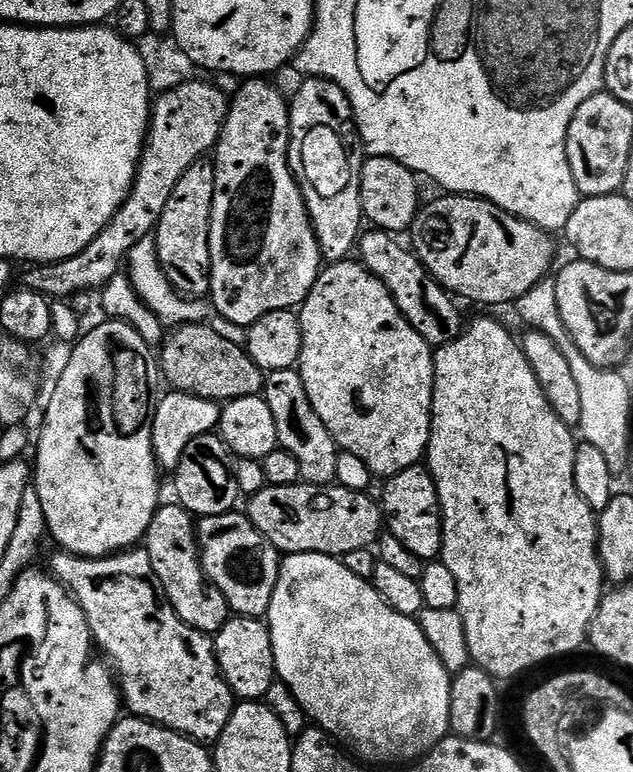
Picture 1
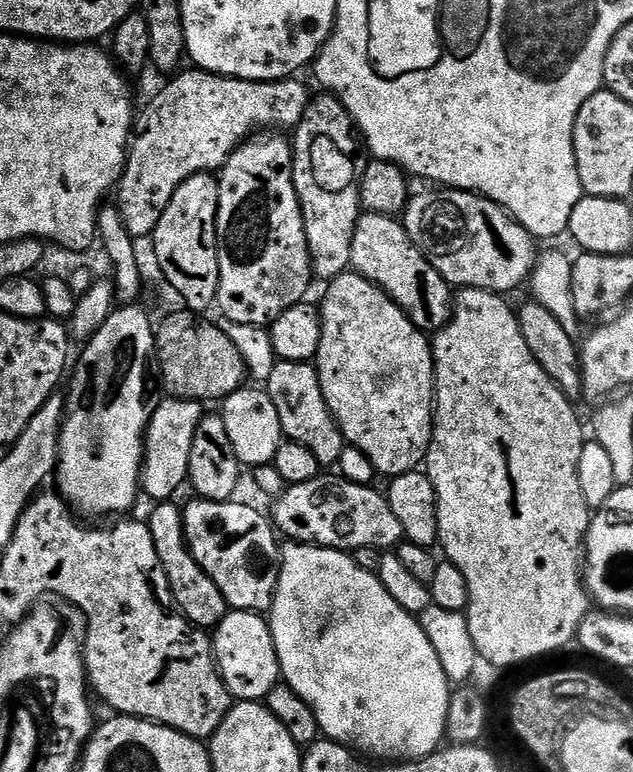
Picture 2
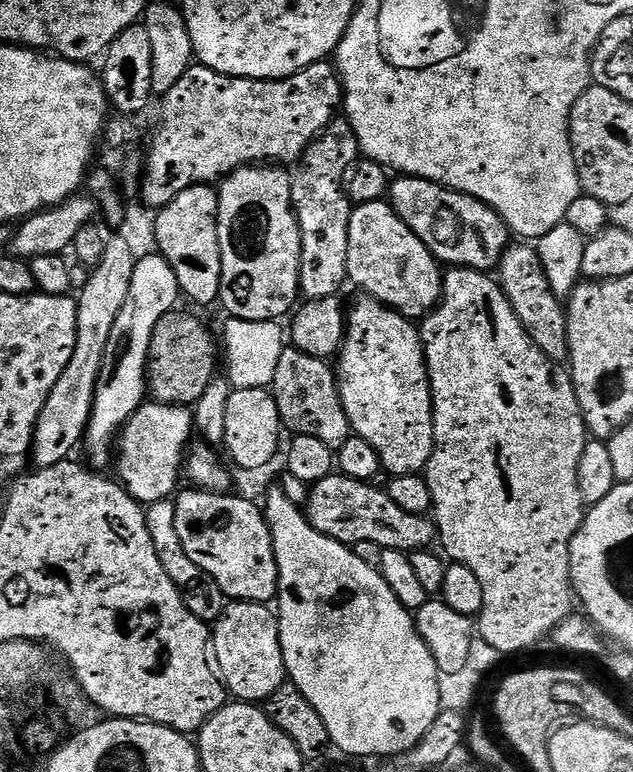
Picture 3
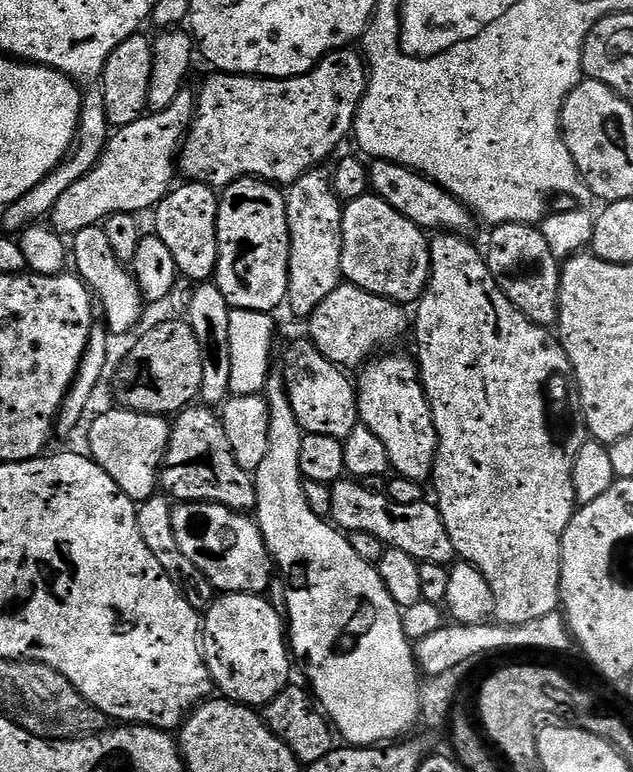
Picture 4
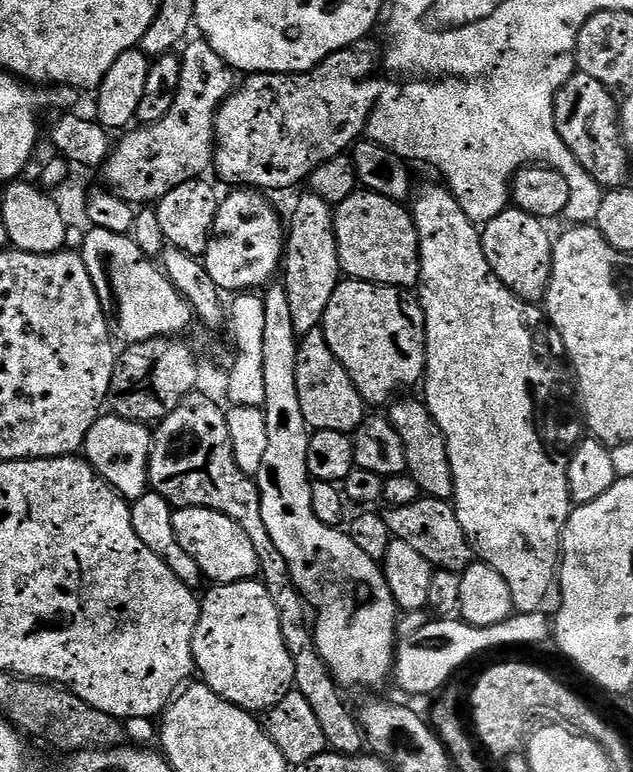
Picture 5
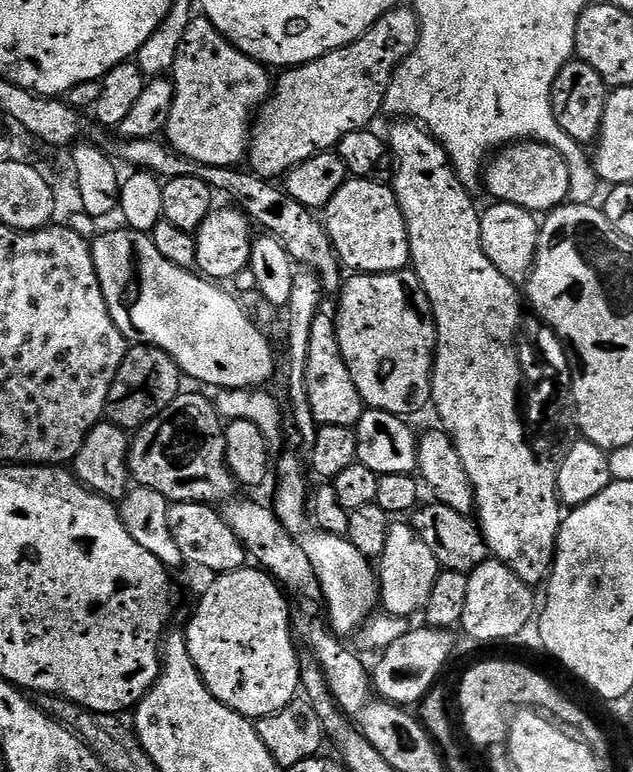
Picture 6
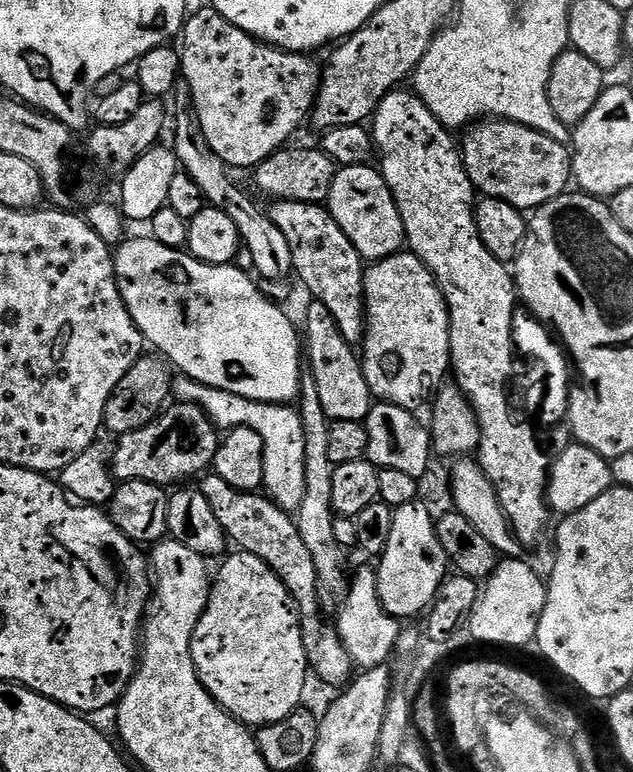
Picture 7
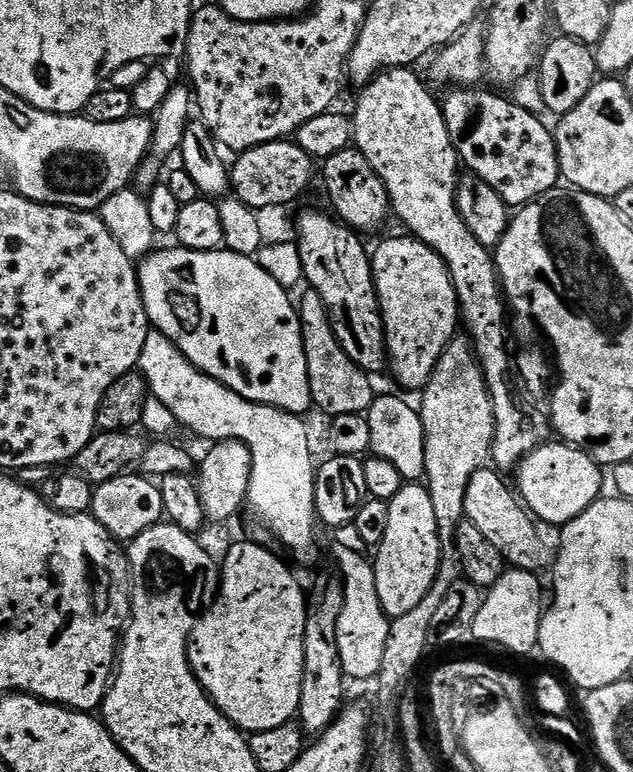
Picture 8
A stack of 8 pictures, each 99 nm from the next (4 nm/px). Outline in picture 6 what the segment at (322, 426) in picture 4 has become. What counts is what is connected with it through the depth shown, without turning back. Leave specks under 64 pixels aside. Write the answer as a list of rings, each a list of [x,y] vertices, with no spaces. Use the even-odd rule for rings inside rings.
[[[321,310],[314,318],[314,326],[310,326],[310,354],[306,354],[306,390],[310,394],[310,408],[314,410],[317,425],[355,428],[356,423],[366,411],[364,399],[358,394],[358,386],[354,386],[354,378],[350,378],[350,370],[346,368],[346,362],[338,344],[335,315],[328,310]]]

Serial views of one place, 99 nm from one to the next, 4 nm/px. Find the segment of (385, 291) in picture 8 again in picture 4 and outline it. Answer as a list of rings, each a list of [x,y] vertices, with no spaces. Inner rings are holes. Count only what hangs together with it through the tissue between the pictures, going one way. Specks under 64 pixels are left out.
[[[342,282],[307,321],[307,335],[312,347],[319,350],[332,364],[339,364],[345,370],[359,369],[384,350],[379,348],[394,343],[407,332],[409,335],[410,316],[404,312],[407,311],[394,300],[387,300],[378,294],[370,294],[358,286]]]

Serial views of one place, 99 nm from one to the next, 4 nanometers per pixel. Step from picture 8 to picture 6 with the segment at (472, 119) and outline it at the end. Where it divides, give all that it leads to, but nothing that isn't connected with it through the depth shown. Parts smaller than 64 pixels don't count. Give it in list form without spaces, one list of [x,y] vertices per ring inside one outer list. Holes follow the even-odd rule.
[[[517,142],[497,151],[487,161],[482,172],[482,184],[485,189],[488,187],[488,192],[492,195],[491,199],[493,201],[522,206],[528,212],[547,214],[553,212],[555,208],[559,208],[561,204],[569,199],[570,170],[566,166],[566,158],[562,158],[562,154],[557,148],[535,142]]]

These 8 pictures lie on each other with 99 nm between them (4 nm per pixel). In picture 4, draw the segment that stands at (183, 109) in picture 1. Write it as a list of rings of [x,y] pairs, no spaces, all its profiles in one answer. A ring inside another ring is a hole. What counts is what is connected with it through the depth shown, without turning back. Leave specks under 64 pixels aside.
[[[351,47],[341,48],[339,52],[332,52],[328,56],[325,56],[323,60],[320,61],[319,64],[316,65],[315,68],[312,69],[311,73],[307,76],[291,76],[289,80],[274,80],[271,78],[265,78],[263,76],[238,76],[235,74],[212,74],[212,77],[209,78],[208,81],[205,82],[204,85],[200,88],[200,108],[198,104],[198,115],[193,119],[190,125],[190,131],[187,133],[186,139],[180,149],[180,155],[178,157],[178,168],[181,173],[184,172],[189,181],[199,182],[202,184],[207,184],[209,188],[215,188],[217,190],[223,190],[228,187],[230,184],[235,184],[236,181],[242,180],[245,178],[259,178],[262,180],[268,181],[270,184],[274,184],[277,186],[290,186],[295,180],[302,178],[307,172],[313,171],[317,166],[320,166],[320,163],[323,162],[324,159],[327,158],[328,155],[331,154],[332,151],[335,150],[336,147],[339,146],[340,143],[343,142],[344,139],[351,137],[353,135],[354,129],[356,127],[356,115],[358,114],[358,110],[360,109],[360,103],[362,102],[364,95],[366,94],[366,90],[368,89],[368,77],[370,75],[370,69],[361,53],[359,51],[353,50]]]

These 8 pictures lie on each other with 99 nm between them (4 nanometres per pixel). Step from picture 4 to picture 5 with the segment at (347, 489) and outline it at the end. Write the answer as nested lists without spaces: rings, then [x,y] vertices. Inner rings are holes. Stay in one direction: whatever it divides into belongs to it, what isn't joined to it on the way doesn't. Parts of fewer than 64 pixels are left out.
[[[421,498],[410,506],[388,508],[386,519],[393,537],[402,542],[410,542],[410,546],[414,546],[414,550],[418,550],[422,558],[431,562],[433,569],[445,568],[451,572],[461,573],[473,563],[472,543],[466,538],[462,522],[458,522],[455,507],[449,501]]]

